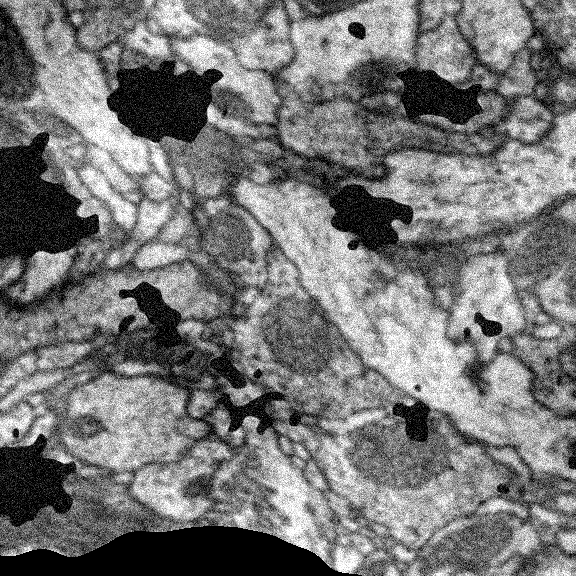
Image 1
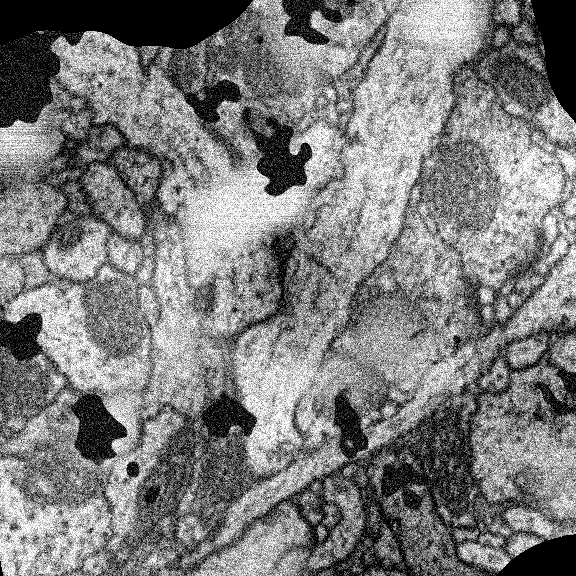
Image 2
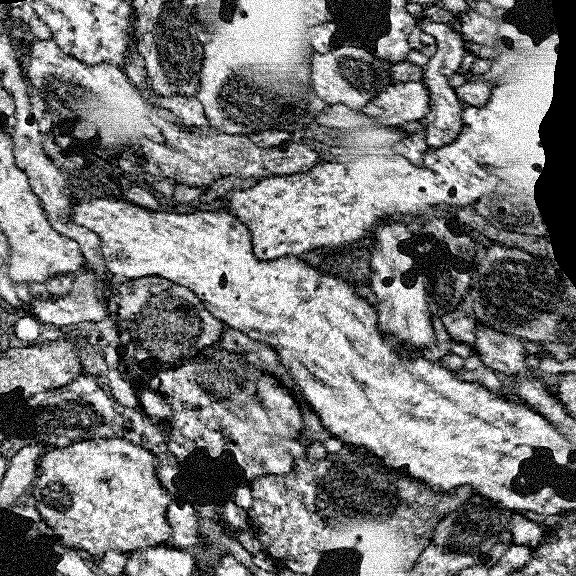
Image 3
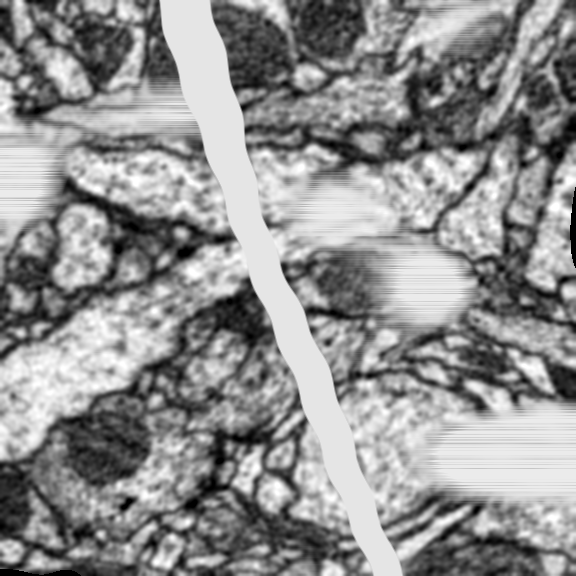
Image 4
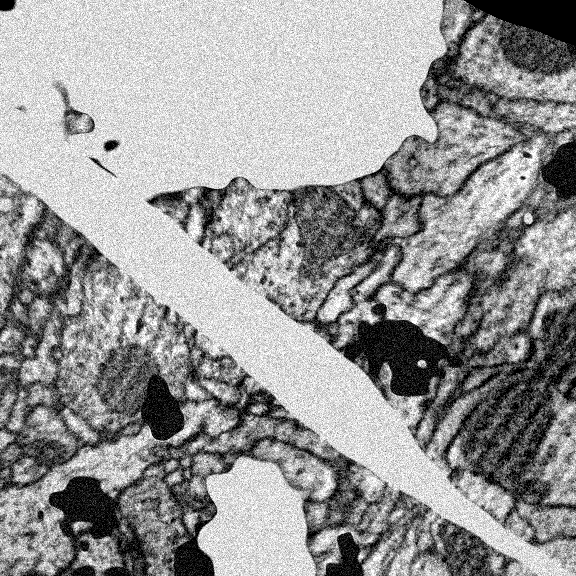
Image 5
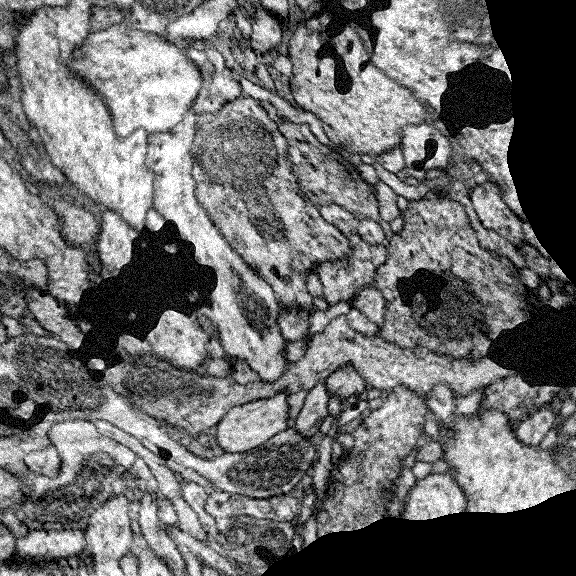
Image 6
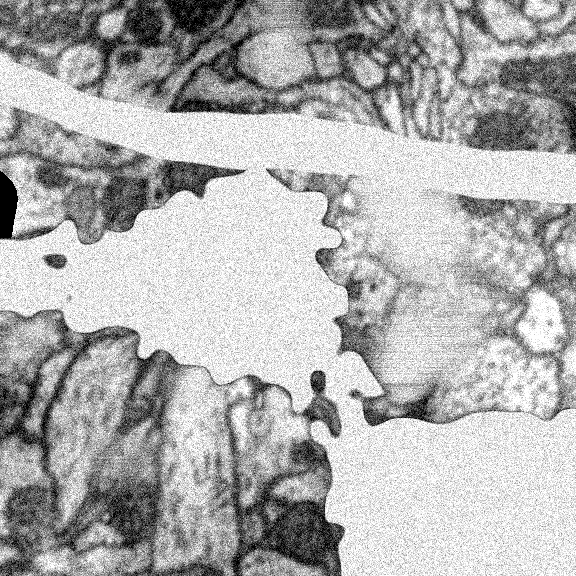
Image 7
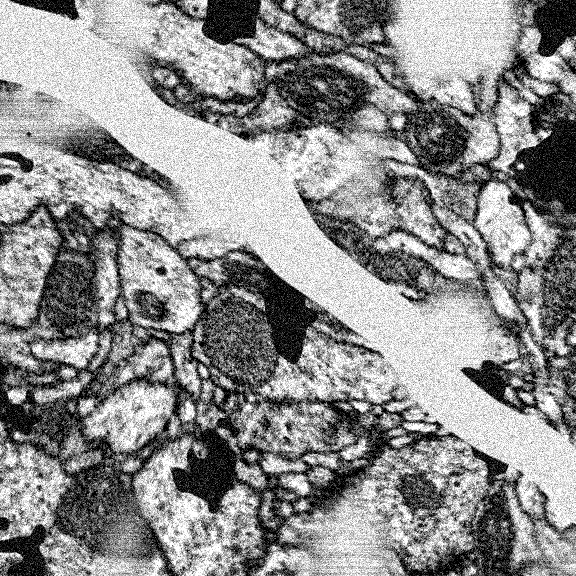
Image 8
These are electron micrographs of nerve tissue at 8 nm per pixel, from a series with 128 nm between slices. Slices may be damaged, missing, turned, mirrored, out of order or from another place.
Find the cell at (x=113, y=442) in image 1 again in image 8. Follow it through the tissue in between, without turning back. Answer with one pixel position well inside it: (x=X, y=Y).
(x=206, y=532)

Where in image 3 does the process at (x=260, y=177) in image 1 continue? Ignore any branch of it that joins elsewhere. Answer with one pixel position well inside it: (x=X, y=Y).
(x=139, y=196)

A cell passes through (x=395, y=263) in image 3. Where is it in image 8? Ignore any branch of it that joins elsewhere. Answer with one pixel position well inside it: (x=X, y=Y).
(x=501, y=220)

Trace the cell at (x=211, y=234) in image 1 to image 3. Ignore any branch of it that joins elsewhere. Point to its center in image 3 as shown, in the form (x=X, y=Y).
(x=170, y=329)

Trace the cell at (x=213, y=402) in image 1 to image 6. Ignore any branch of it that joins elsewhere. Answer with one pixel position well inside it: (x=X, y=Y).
(x=393, y=161)

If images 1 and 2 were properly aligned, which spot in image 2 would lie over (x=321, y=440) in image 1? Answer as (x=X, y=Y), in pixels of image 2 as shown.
(x=485, y=273)

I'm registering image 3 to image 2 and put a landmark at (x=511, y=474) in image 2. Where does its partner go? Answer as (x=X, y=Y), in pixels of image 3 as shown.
(x=60, y=481)

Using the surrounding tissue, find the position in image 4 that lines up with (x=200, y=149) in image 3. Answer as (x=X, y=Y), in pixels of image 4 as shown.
(x=325, y=104)

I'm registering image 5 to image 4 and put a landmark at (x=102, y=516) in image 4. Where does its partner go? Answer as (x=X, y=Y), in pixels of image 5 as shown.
(x=72, y=360)

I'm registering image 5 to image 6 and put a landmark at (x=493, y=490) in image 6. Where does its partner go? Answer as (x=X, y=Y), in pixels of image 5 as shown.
(x=42, y=529)

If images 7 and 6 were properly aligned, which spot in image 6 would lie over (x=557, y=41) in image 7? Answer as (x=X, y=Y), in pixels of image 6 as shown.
(x=535, y=392)

